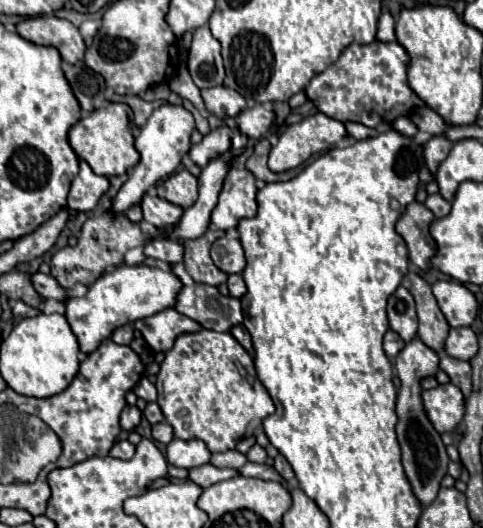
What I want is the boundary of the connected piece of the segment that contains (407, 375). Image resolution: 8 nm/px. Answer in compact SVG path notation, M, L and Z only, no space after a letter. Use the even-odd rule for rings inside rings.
M418 337L408 341L396 357L396 371L404 389L416 389L422 377L438 371L438 353L426 347Z

